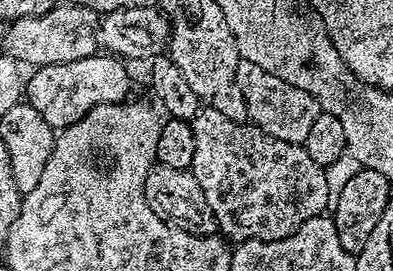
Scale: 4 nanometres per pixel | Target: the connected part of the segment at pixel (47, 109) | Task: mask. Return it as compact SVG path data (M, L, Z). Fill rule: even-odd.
M95 53L84 57L82 60L39 67L33 72L34 76L31 79L29 76L25 80L25 102L30 103L32 109L36 109L36 113L40 113L40 117L44 117L44 121L48 121L50 127L55 129L67 127L76 121L80 121L80 117L87 115L92 108L99 107L105 103L120 103L129 96L126 94L130 91L130 75L126 72L125 65L127 64L121 58L115 57L113 54Z

